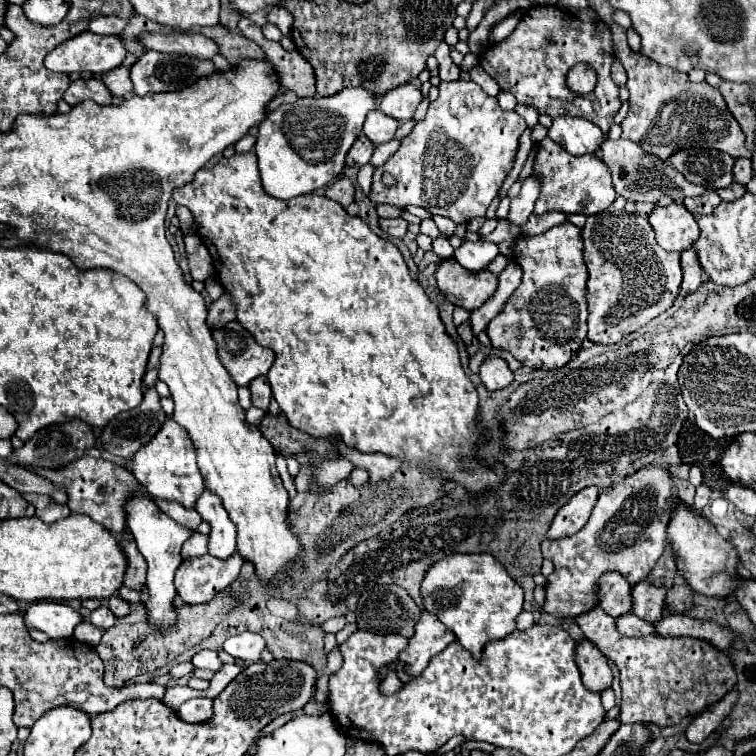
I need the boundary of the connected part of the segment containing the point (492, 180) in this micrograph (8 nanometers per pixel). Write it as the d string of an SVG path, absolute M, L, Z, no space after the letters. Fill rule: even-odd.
M442 81L438 89L440 95L430 103L426 117L416 123L400 149L374 171L370 199L400 209L418 205L432 215L444 215L456 223L468 223L474 217L486 215L488 205L512 171L518 139L526 129L526 121L516 111L500 109L496 97L486 95L472 81ZM384 171L392 173L396 179L394 187L382 183Z

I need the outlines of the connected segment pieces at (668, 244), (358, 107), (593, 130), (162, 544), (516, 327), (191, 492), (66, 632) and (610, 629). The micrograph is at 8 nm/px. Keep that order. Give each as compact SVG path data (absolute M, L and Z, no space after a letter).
M682 203L656 207L648 221L656 231L656 241L666 251L686 251L698 239L698 221Z
M348 87L332 97L304 97L298 99L292 105L280 105L276 111L272 111L258 127L256 145L254 151L258 155L258 167L260 167L260 179L262 187L268 195L276 199L292 199L298 195L314 193L322 187L326 187L332 179L336 179L342 171L346 153L350 151L352 143L356 141L358 133L362 131L366 113L376 107L376 97L362 89L362 87Z
M582 117L554 119L548 137L562 145L570 155L594 155L606 139L600 127Z
M136 497L126 503L128 511L128 529L134 535L134 541L138 545L138 551L144 555L148 563L148 577L146 577L146 591L148 599L144 603L146 613L148 613L148 625L154 627L160 635L166 635L170 627L176 623L176 587L174 587L174 575L182 563L180 559L180 547L182 543L192 535L188 529L172 521L168 515L164 515L158 505L146 497Z
M562 223L548 229L542 235L522 235L514 243L514 261L522 267L524 277L520 287L512 293L504 309L490 321L486 333L492 341L492 347L512 353L524 367L530 369L560 369L564 367L580 349L586 339L586 265L582 259L582 237L580 229L572 223Z
M168 419L164 423L164 427L156 433L156 437L150 443L146 443L142 447L142 451L138 451L138 455L134 455L130 469L132 469L134 477L152 495L156 495L158 499L176 501L176 503L184 505L186 509L194 509L198 495L202 495L202 491L206 491L206 481L196 465L194 443L190 443L188 433L172 419Z
M40 601L40 603L28 605L22 617L24 617L24 627L28 631L38 629L46 633L50 639L72 637L74 627L82 621L78 611L56 601Z
M598 605L582 613L574 621L580 625L584 637L594 643L620 669L620 723L654 723L658 727L678 725L684 717L700 713L706 707L718 703L736 685L736 671L732 667L732 661L710 641L694 637L662 637L658 633L646 637L626 637L616 629L616 619L606 615Z

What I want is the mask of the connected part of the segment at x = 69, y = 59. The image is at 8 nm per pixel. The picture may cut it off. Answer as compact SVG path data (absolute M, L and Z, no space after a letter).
M84 31L76 35L74 39L68 39L66 43L60 43L54 47L44 63L50 71L58 73L108 73L122 65L126 57L126 51L118 37L114 35L94 35L90 31Z

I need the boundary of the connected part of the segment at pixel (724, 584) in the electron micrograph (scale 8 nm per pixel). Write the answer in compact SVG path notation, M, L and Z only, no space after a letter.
M680 501L674 507L672 519L668 523L668 543L674 551L674 559L682 577L692 589L702 595L712 595L720 599L732 595L734 577L738 575L738 557L732 545L724 537L720 537L716 527L712 527L710 519L696 515L686 503Z

